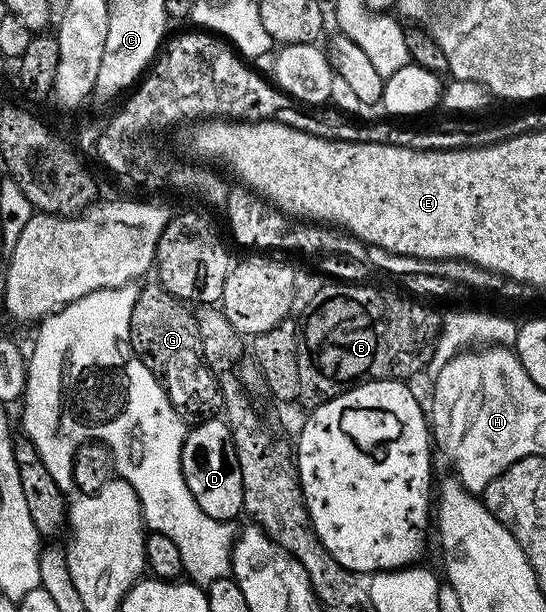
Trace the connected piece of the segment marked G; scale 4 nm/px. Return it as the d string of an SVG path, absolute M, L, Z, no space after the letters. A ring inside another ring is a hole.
M158 282L146 283L139 287L131 314L131 344L135 356L161 380L167 388L169 401L184 420L216 418L223 410L223 388L203 356L196 312L183 300L170 295Z

